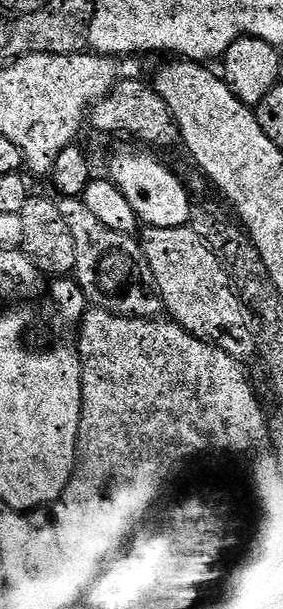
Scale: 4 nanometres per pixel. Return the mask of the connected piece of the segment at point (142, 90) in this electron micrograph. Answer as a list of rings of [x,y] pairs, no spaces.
[[[120,80],[109,94],[98,99],[88,111],[89,125],[94,125],[102,134],[127,134],[135,143],[147,142],[147,147],[178,146],[180,135],[178,125],[164,100],[154,91],[153,85],[138,80]]]

